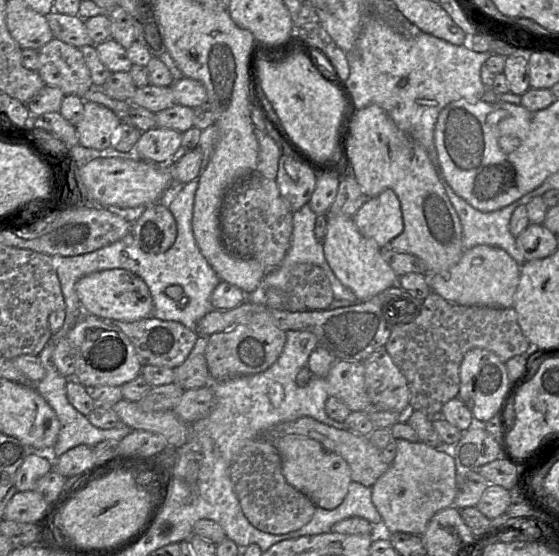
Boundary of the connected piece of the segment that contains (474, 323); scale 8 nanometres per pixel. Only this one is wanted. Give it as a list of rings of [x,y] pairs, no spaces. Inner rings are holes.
[[[431,291],[419,315],[412,322],[394,328],[385,349],[408,381],[410,407],[430,417],[439,417],[443,405],[458,396],[460,365],[466,352],[473,348],[485,349],[506,363],[525,354],[529,346],[513,307],[461,306]]]

